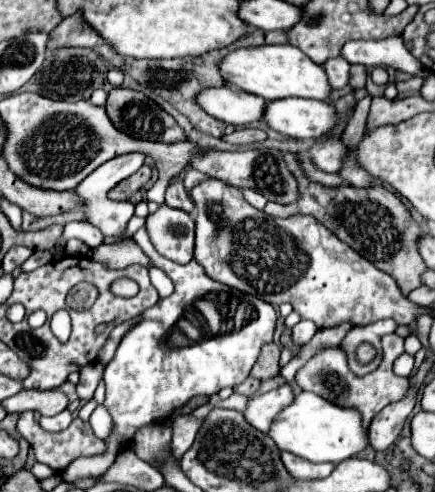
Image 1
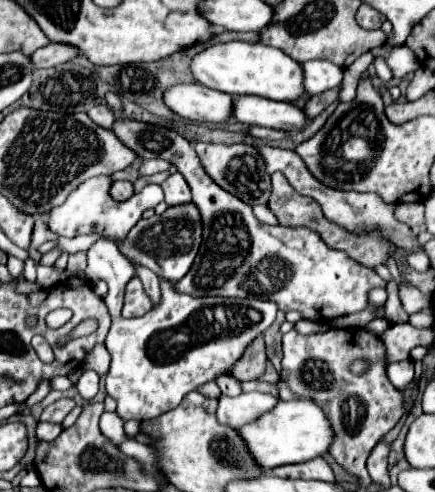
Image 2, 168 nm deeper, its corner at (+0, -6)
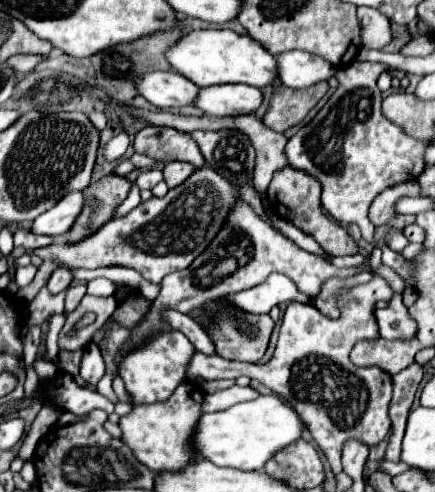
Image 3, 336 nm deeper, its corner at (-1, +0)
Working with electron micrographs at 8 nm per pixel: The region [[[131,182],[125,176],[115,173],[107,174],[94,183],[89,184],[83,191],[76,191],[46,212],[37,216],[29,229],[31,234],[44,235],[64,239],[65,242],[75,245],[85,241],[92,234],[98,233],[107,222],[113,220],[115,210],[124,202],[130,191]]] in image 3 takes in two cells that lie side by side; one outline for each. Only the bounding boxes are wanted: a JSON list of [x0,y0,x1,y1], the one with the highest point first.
[[64,173,131,245],[29,191,84,238]]

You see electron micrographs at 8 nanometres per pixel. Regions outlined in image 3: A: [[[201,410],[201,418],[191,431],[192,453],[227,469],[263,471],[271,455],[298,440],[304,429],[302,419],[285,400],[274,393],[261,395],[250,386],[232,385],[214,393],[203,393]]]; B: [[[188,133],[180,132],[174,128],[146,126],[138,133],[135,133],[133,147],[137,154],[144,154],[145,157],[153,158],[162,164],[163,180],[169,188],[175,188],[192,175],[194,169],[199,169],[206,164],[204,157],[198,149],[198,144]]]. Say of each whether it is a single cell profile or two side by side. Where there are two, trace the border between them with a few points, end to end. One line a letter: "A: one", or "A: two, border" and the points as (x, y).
A: two, border (261, 395), (253, 399), (234, 403), (226, 409), (217, 409), (203, 413)
B: two, border (162, 164), (171, 160), (184, 160), (189, 161), (195, 168)

